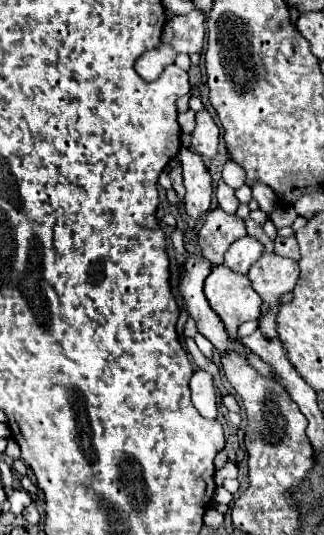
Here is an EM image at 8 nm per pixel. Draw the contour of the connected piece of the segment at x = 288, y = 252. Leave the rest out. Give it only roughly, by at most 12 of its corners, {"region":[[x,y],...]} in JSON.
{"region":[[295,236],[277,238],[275,254],[299,260]]}

